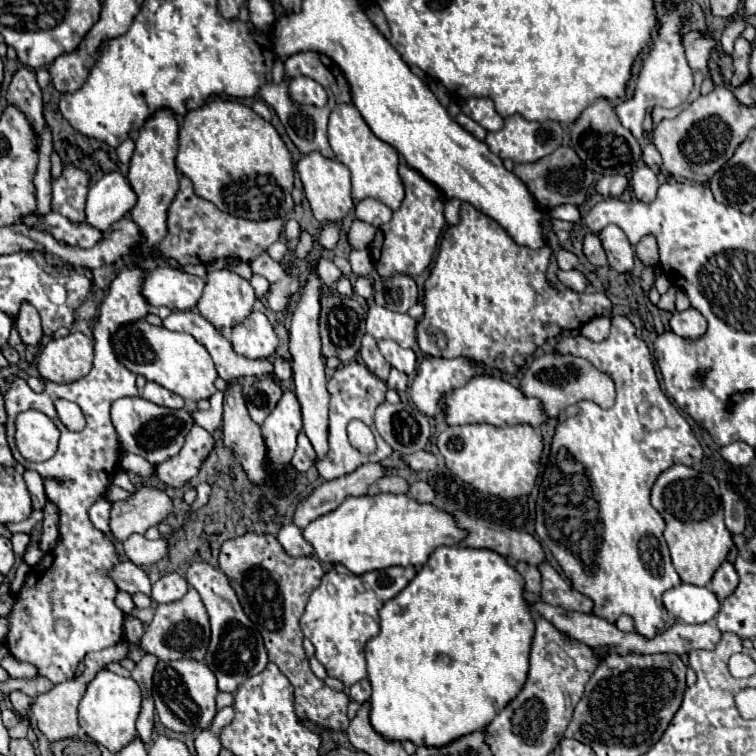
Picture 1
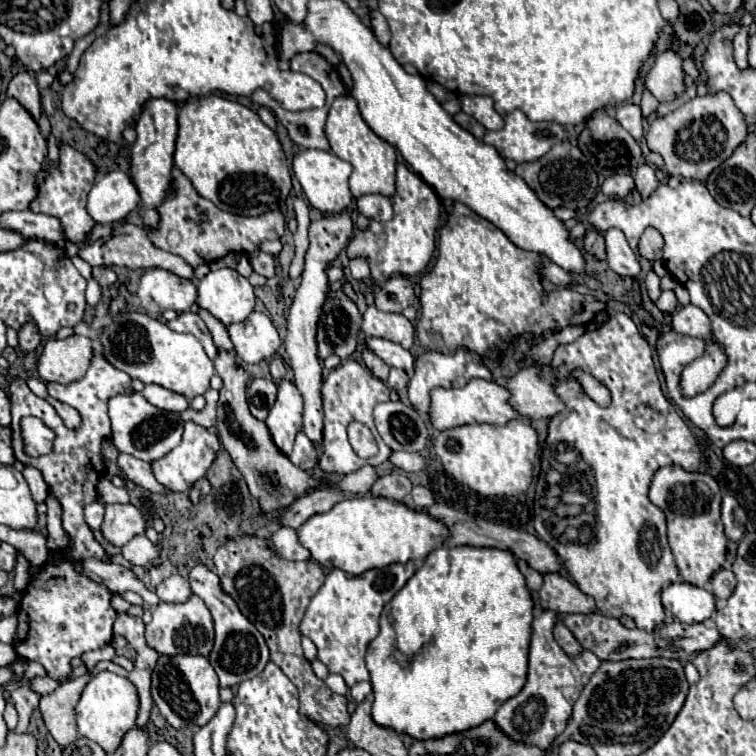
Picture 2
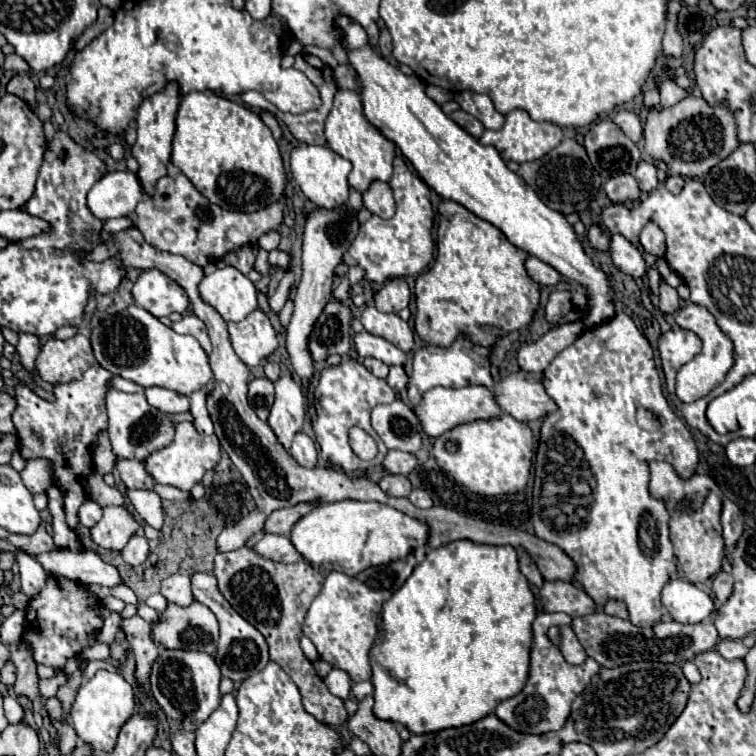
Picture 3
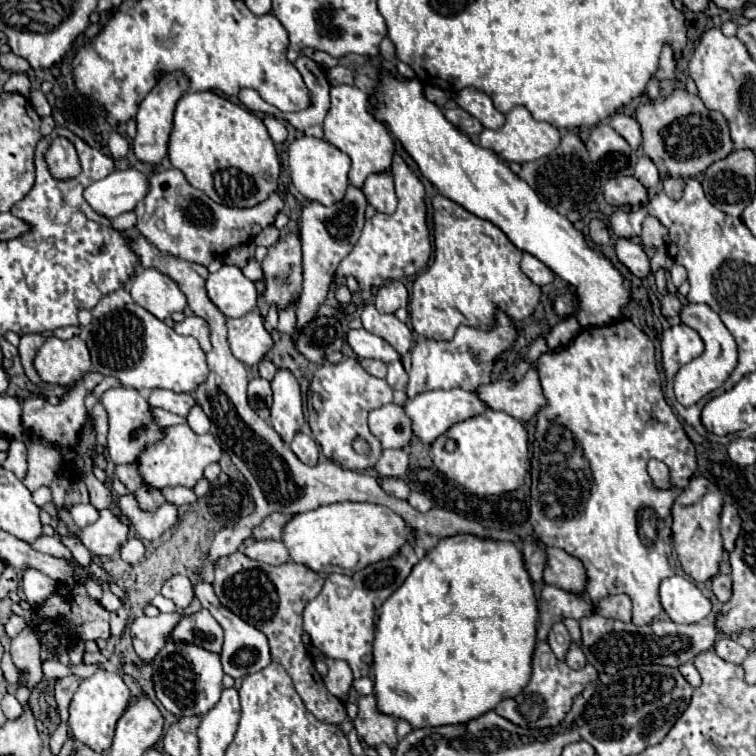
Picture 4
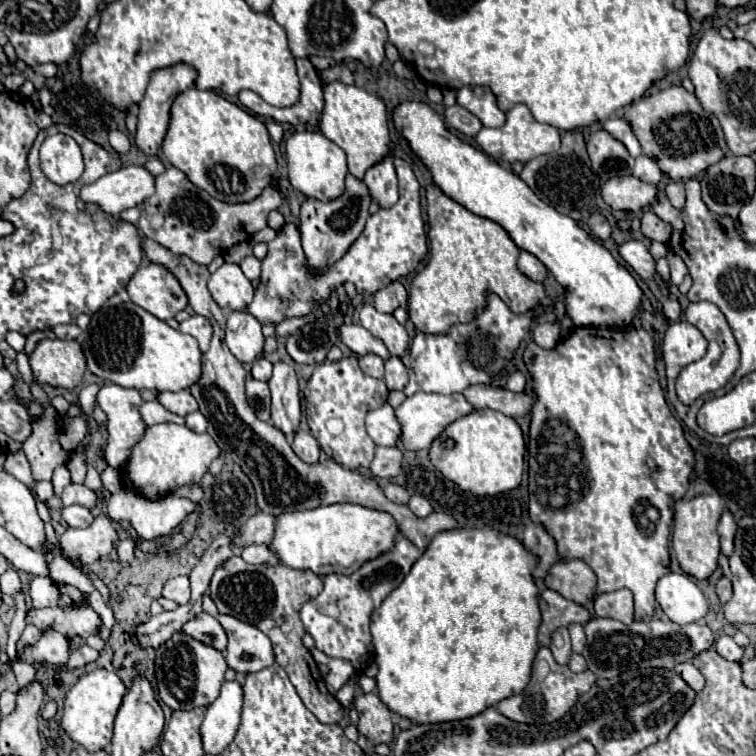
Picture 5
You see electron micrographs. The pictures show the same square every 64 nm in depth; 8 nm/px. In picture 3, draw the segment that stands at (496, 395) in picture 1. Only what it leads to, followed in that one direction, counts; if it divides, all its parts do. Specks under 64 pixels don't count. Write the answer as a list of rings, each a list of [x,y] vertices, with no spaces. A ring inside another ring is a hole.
[[[472,384],[472,386],[464,386],[464,388],[440,388],[440,386],[432,388],[424,394],[422,404],[418,408],[414,408],[414,412],[416,412],[424,432],[430,436],[440,436],[458,424],[466,424],[466,422],[474,422],[474,420],[492,420],[492,418],[500,418],[504,414],[500,404],[496,404],[496,396],[492,396],[492,390],[482,384]]]

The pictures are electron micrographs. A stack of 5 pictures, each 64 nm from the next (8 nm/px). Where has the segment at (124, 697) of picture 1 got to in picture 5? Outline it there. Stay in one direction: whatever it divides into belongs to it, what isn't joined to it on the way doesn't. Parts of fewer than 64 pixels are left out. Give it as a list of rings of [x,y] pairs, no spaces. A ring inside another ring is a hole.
[[[100,668],[100,670],[92,670],[88,674],[80,676],[80,680],[74,686],[70,686],[70,690],[66,692],[62,728],[74,742],[84,746],[88,752],[106,750],[112,740],[112,724],[114,724],[116,712],[118,712],[126,692],[128,690],[122,684],[122,680],[110,670]]]

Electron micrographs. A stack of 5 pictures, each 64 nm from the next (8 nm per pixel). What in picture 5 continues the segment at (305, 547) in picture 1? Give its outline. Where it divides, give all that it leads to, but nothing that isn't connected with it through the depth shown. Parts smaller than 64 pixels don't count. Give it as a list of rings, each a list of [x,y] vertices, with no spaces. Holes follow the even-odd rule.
[[[250,544],[244,548],[242,558],[250,564],[270,564],[276,566],[280,560],[276,560],[276,554],[268,548],[268,544]]]

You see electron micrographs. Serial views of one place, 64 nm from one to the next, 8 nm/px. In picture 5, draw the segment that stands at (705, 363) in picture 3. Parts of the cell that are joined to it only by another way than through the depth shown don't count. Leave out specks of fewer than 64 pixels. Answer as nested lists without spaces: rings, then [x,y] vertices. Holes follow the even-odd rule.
[[[712,302],[690,304],[684,310],[684,318],[686,318],[688,324],[696,326],[702,332],[702,336],[708,340],[708,352],[704,354],[704,358],[686,366],[680,372],[680,382],[676,382],[676,394],[678,394],[680,402],[682,404],[692,404],[702,394],[708,394],[708,392],[714,392],[714,390],[722,388],[732,378],[732,374],[740,366],[740,352],[738,352],[738,344],[732,336],[732,330],[730,330],[724,314]]]

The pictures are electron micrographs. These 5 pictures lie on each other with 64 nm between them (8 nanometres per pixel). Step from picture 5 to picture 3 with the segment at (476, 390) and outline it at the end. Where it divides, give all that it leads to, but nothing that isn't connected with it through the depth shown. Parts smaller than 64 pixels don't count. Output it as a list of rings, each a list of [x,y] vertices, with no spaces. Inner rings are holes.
[[[518,370],[500,380],[494,386],[494,394],[502,410],[522,422],[544,418],[556,410],[556,404],[552,404],[552,398],[544,392],[542,372]]]

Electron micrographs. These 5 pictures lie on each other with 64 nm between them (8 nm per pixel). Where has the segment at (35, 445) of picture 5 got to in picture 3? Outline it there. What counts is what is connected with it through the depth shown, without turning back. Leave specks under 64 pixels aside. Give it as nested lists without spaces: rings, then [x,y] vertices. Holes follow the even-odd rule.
[[[22,332],[20,334],[20,342],[16,346],[18,354],[20,354],[20,362],[22,366],[32,372],[34,370],[34,360],[40,352],[40,338],[36,334],[28,334],[28,332]],[[28,460],[20,476],[32,494],[44,494],[52,486],[50,466],[46,460]]]

